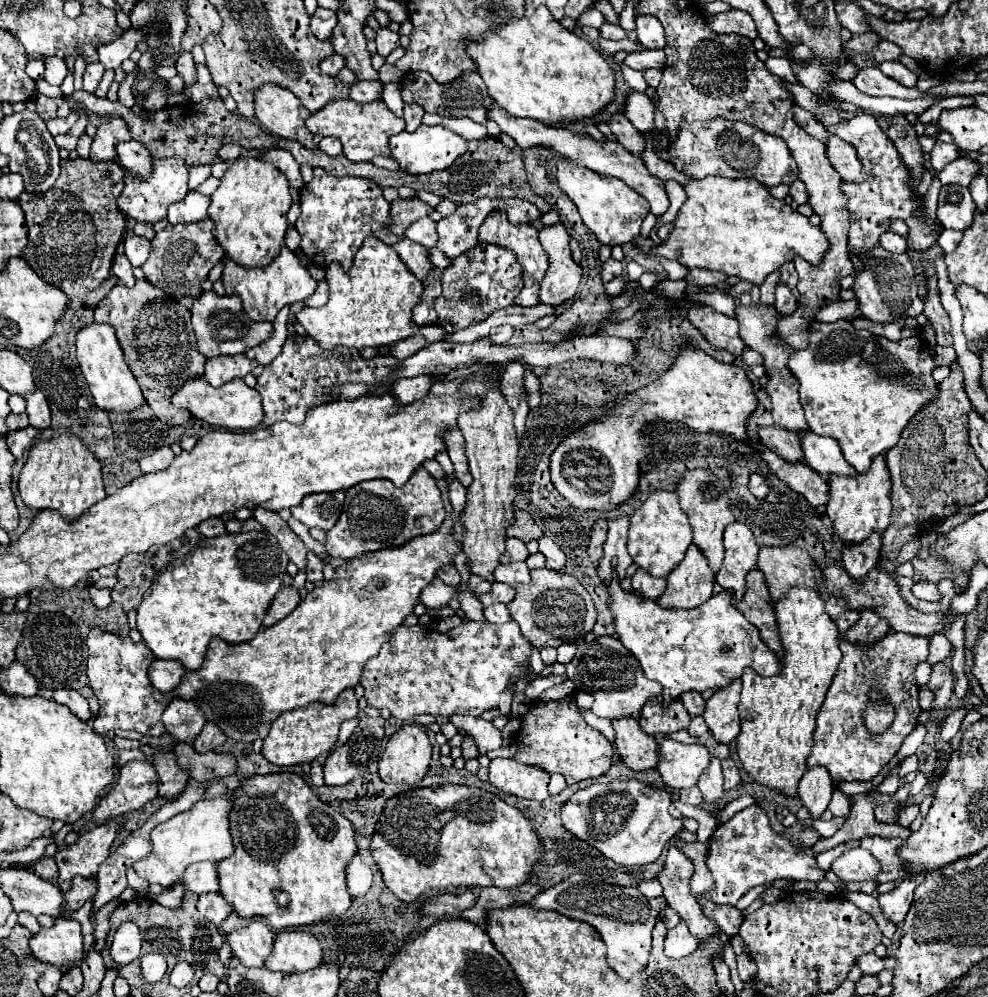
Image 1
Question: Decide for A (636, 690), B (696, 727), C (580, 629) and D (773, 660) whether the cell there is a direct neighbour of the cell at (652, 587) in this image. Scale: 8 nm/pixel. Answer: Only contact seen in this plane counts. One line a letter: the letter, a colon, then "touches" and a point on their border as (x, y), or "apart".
A: apart
B: apart
C: apart
D: touches (642, 599)

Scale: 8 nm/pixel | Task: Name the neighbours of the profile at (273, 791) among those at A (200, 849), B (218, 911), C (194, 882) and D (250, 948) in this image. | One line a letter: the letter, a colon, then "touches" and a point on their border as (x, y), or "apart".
A: touches (230, 830)
B: touches (226, 900)
C: touches (218, 877)
D: touches (270, 928)

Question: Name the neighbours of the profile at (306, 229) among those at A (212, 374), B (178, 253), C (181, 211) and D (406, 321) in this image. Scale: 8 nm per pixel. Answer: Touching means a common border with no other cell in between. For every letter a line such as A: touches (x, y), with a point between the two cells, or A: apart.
A: apart
B: apart
C: apart
D: touches (357, 251)

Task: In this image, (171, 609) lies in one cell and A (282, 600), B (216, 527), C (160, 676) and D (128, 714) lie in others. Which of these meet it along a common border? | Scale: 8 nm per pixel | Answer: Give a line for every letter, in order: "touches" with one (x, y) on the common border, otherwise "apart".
A: touches (268, 606)
B: touches (217, 535)
C: touches (173, 659)
D: touches (149, 648)

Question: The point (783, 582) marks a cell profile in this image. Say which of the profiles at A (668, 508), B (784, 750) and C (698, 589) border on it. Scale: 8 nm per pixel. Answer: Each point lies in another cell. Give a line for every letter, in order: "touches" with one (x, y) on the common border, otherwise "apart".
A: apart
B: touches (796, 587)
C: apart

